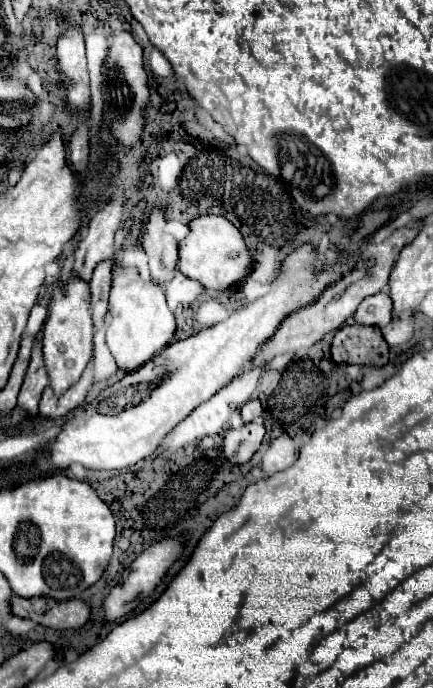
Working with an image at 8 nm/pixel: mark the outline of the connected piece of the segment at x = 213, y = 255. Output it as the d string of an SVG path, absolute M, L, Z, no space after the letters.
M203 215L189 223L189 235L179 243L179 259L177 271L199 281L205 289L223 291L241 279L245 279L251 269L253 259L243 243L243 237L235 225L231 225L225 217L219 215Z

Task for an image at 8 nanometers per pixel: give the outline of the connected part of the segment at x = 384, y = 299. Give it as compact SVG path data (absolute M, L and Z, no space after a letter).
M377 293L361 301L359 309L355 311L355 321L361 325L375 325L385 327L393 317L393 303L391 297L385 293Z

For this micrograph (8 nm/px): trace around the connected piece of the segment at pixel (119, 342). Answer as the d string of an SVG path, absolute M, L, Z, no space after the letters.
M119 263L111 269L111 293L109 293L111 323L107 327L107 345L123 371L133 371L157 355L171 343L175 333L175 317L167 307L163 289L155 281L145 281L137 267L123 267Z

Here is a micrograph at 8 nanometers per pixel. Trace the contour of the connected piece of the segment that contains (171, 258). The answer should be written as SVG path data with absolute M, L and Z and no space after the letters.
M153 207L147 223L143 225L141 247L147 253L151 277L159 283L165 283L165 279L171 279L175 273L175 245L177 241L165 227L161 207Z

